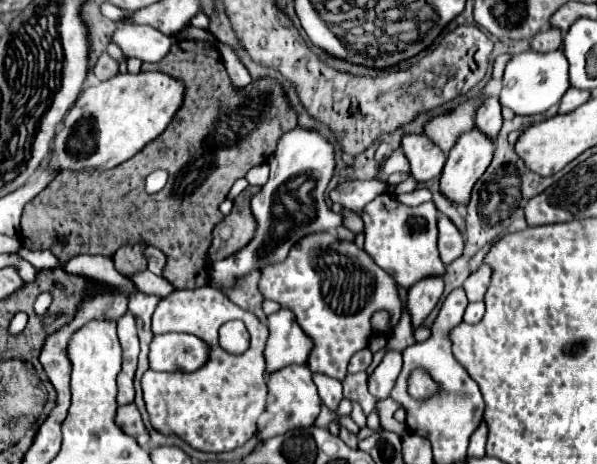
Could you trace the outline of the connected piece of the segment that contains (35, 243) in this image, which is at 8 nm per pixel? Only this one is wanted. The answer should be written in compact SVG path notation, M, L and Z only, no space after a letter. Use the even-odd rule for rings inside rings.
M175 41L163 61L143 63L143 71L163 71L185 81L187 93L181 111L169 123L165 133L157 137L157 141L151 141L141 153L137 153L137 157L125 161L125 165L117 165L117 169L109 171L61 171L45 191L41 191L33 201L25 205L21 217L21 243L29 251L49 249L61 263L65 263L81 253L113 257L117 247L129 241L145 241L167 255L165 279L175 289L199 289L209 285L211 281L207 267L207 249L211 247L213 227L223 221L219 205L227 197L231 185L239 177L245 177L247 171L255 167L255 163L265 163L273 155L279 137L297 127L297 113L291 109L283 85L271 77L261 77L247 87L237 89L227 75L221 53L211 45L201 45L197 41ZM157 169L169 171L169 181L165 189L149 195L145 191L145 177Z

